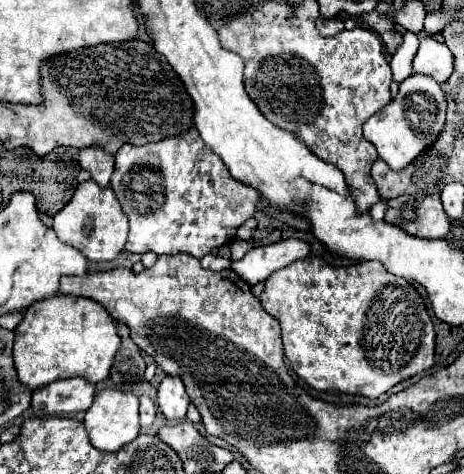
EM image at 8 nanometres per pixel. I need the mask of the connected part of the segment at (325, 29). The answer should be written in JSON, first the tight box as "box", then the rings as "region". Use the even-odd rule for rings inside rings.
{"box":[316,18,344,38],"region":[[[318,18],[318,20],[316,20],[316,30],[320,32],[320,36],[332,38],[332,36],[336,36],[336,34],[340,34],[340,32],[344,30],[344,24],[342,24],[342,20],[338,20],[338,18],[330,18],[330,20]]]}

